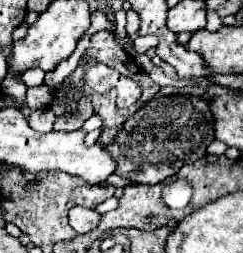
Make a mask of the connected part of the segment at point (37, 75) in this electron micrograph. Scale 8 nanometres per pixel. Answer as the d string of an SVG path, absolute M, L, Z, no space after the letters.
M29 69L29 71L25 71L25 73L21 75L21 79L23 79L23 83L25 83L27 87L37 87L37 85L41 85L41 83L43 83L43 77L45 77L45 71L41 71L41 69Z

